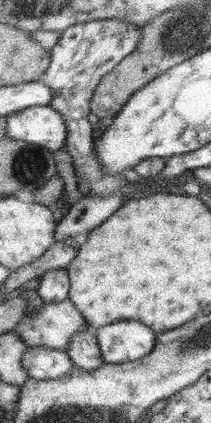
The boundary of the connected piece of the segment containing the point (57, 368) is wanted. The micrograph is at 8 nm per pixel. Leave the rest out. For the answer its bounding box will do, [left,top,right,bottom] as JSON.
[23,346,75,380]

